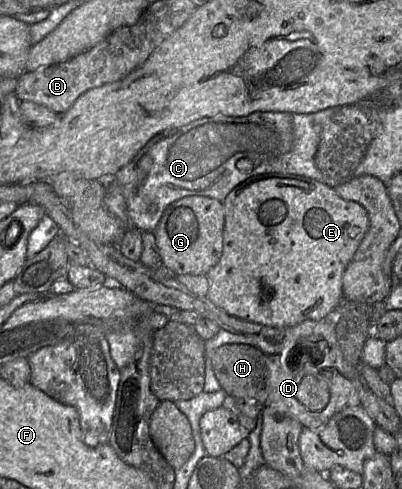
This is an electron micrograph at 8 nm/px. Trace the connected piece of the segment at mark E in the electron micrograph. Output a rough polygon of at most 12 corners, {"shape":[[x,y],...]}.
{"shape":[[252,176],[206,297],[268,327],[329,318],[367,211]]}

